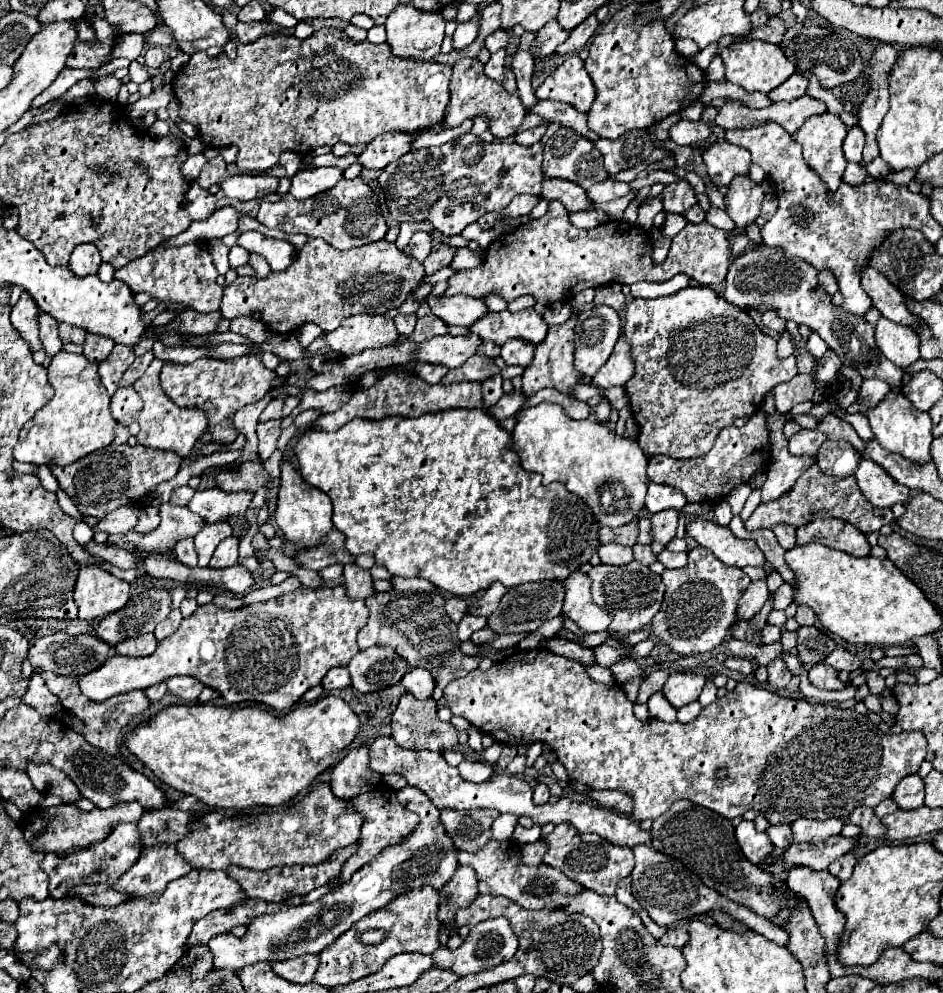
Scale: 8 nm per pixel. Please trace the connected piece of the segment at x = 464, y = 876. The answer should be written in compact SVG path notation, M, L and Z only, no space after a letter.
M460 865L454 873L454 877L444 885L440 893L440 905L438 905L438 919L440 923L448 929L448 937L456 935L456 911L468 907L474 897L478 895L478 881L476 881L476 871L468 865Z

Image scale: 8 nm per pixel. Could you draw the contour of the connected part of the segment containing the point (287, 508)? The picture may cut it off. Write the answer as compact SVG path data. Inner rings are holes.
M282 461L282 465L280 465L280 489L278 489L274 519L276 519L276 525L282 529L282 533L294 545L312 547L322 535L326 535L332 529L332 503L324 491L308 485L302 479L302 475L292 467L292 463Z

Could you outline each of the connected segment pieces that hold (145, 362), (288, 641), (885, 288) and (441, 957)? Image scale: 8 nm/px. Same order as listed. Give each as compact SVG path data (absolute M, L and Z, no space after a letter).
M146 353L146 355L142 355L142 357L136 357L136 361L134 361L134 363L130 365L130 369L124 373L124 377L122 377L122 381L120 381L120 387L132 385L132 383L146 371L146 367L152 363L152 359L154 359L152 353Z
M298 587L280 599L266 603L246 605L242 609L218 609L214 603L198 607L188 619L182 619L176 633L158 643L158 649L146 657L110 657L100 669L80 677L82 693L92 701L106 701L116 693L130 689L146 689L162 683L174 675L188 675L202 681L206 687L216 689L230 705L242 701L264 703L276 711L290 709L300 697L314 685L318 685L332 667L346 667L350 659L360 651L356 635L368 623L368 607L362 599L350 599L346 587Z
M870 263L860 271L860 279L866 289L866 293L872 297L872 305L890 321L902 323L906 327L916 327L920 321L908 311L904 295L892 287L892 283L882 277Z
M494 917L494 919L482 921L476 927L472 927L470 935L466 937L466 941L456 951L452 951L448 947L440 947L436 953L432 953L432 961L434 961L434 965L438 965L442 969L450 969L458 977L464 977L464 975L478 973L484 969L492 969L500 963L510 961L514 957L516 949L518 949L518 937L512 933L510 921L506 917Z

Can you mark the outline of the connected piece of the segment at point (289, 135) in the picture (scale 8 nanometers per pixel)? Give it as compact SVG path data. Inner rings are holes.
M324 27L308 39L298 39L288 33L262 35L254 43L238 45L236 59L228 59L226 53L220 53L220 57L194 53L174 75L172 91L180 103L180 117L196 125L204 145L210 149L236 145L238 169L242 173L252 173L272 169L284 151L308 155L322 145L360 145L390 131L414 133L424 127L436 129L450 101L450 75L450 65L398 59L390 53L386 43L358 43L344 37L340 29Z

